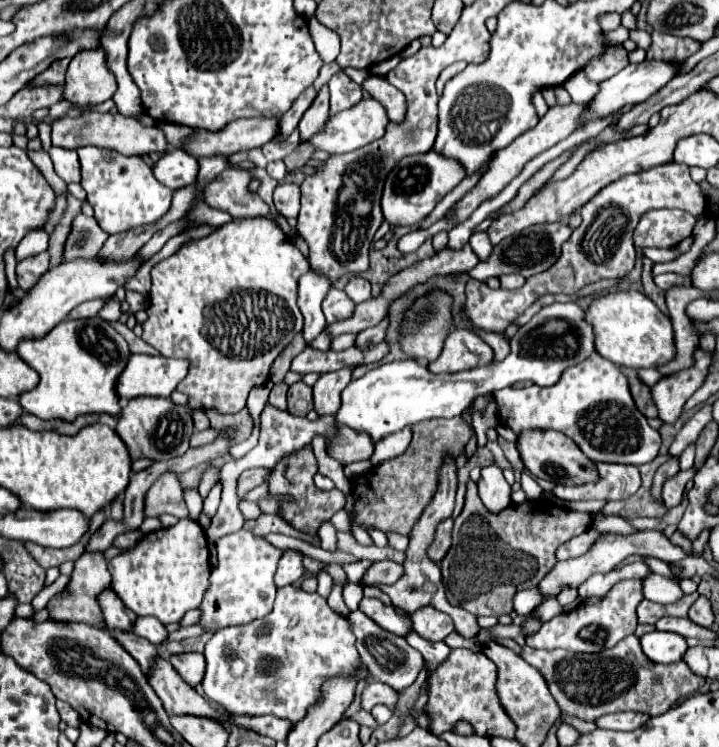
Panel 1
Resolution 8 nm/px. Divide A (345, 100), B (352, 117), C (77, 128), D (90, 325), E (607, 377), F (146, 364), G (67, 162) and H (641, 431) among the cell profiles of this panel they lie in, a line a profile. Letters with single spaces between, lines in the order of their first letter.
A
B
C
D
E H
F
G

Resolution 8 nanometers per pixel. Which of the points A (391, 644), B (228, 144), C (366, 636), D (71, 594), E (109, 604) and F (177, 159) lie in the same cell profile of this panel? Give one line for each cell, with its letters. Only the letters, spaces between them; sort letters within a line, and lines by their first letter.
A C
B
D
E
F

